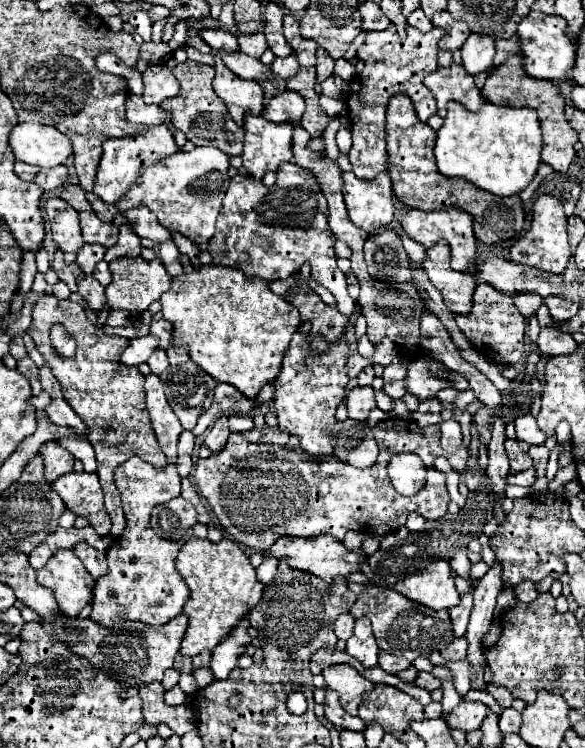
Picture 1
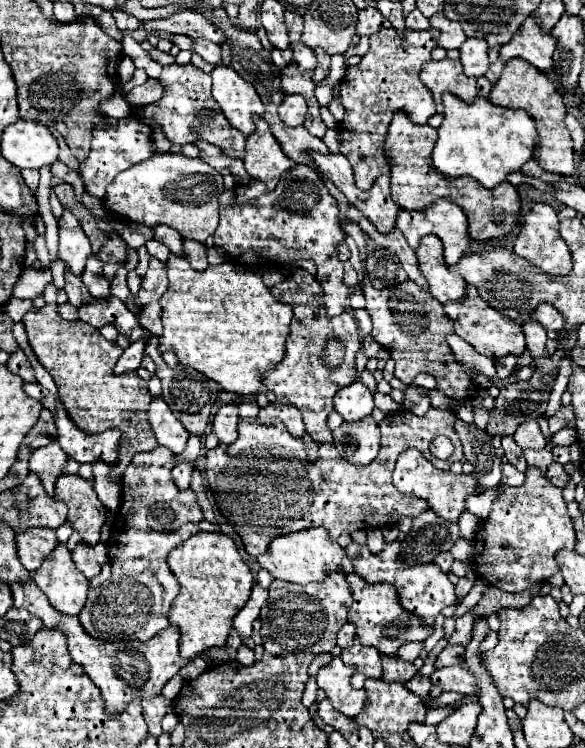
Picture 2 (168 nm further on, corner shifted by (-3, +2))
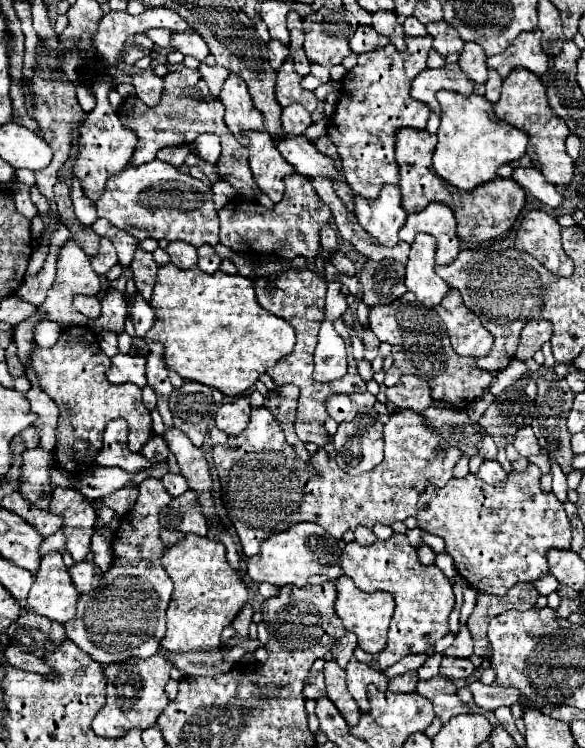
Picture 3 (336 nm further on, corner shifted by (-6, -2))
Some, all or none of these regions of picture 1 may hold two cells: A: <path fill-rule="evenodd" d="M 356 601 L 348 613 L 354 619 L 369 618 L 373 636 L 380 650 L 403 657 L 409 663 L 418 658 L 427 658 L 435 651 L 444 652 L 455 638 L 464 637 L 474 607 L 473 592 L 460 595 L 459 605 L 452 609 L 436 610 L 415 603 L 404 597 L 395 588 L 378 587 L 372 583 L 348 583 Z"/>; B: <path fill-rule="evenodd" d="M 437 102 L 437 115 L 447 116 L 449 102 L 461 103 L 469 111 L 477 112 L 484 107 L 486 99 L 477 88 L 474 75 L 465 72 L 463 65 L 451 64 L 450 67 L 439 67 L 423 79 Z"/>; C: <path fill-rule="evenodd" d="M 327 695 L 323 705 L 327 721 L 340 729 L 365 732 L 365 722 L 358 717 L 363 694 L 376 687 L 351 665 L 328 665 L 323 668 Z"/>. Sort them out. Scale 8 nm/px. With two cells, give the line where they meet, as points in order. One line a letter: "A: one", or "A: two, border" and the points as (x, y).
A: two, border (448, 610), (449, 622), (452, 625), (452, 633), (455, 637)
B: one
C: two, border (326, 688), (335, 691), (340, 705), (349, 713), (357, 716)

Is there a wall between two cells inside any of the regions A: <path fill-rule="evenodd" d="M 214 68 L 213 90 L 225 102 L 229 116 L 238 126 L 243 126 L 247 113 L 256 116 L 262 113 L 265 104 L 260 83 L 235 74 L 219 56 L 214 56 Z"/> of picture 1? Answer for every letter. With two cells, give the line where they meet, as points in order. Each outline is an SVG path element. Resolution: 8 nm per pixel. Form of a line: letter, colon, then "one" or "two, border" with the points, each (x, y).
A: one

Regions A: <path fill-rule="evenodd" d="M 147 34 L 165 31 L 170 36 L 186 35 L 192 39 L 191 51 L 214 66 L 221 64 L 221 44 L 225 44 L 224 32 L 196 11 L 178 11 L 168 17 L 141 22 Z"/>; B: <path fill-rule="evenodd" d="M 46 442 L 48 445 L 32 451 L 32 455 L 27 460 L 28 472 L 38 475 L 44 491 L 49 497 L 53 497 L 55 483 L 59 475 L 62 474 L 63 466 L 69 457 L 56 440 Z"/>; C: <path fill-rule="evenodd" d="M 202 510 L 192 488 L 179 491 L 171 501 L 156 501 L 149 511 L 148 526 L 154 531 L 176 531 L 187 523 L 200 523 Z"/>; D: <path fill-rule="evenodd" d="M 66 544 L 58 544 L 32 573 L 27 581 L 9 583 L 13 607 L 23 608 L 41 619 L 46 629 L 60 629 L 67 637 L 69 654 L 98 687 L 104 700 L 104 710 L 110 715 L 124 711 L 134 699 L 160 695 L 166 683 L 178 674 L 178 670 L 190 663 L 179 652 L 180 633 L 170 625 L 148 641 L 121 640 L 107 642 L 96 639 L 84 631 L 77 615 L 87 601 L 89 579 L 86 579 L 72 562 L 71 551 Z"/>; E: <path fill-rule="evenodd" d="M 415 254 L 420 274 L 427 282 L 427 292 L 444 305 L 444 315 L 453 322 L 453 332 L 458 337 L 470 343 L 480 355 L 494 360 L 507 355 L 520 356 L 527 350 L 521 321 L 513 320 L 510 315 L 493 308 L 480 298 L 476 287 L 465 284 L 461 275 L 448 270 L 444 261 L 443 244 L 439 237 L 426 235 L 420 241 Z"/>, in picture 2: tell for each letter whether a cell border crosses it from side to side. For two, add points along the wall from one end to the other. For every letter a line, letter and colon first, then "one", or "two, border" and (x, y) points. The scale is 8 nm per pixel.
A: two, border (192, 39), (194, 37), (203, 37), (220, 44)
B: one
C: one
D: two, border (32, 577), (32, 580), (53, 608), (68, 615), (76, 616)
E: two, border (467, 285), (464, 290), (464, 296), (460, 300), (446, 301), (443, 304)

